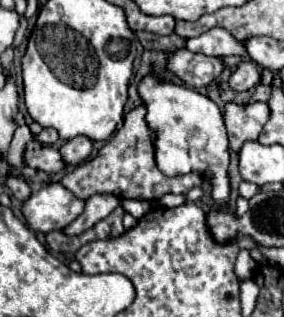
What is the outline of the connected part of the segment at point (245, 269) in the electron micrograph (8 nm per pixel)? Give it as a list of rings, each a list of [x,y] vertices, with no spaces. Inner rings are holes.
[[[241,249],[239,255],[237,255],[237,263],[235,263],[235,275],[243,281],[243,279],[249,279],[255,271],[255,261],[253,257],[249,255],[247,249]]]

